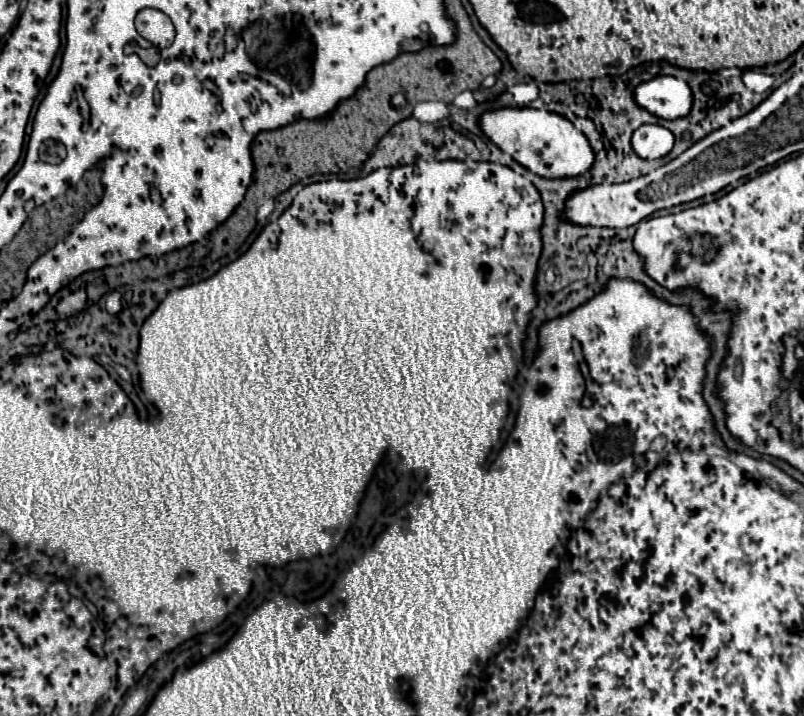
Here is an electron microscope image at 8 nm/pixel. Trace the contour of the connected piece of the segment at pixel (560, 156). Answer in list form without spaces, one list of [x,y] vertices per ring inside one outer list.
[[[497,109],[483,113],[481,129],[501,151],[545,179],[577,177],[587,173],[595,163],[595,151],[591,149],[587,137],[575,129],[571,121],[557,113],[541,109]]]

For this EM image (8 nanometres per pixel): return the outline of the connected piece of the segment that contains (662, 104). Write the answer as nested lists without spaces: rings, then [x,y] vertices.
[[[661,75],[647,83],[641,83],[635,89],[635,101],[655,117],[673,121],[687,117],[693,105],[693,95],[685,81]]]

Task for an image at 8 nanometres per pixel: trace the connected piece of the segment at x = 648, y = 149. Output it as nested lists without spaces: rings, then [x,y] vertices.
[[[641,125],[631,139],[633,151],[641,159],[659,159],[673,149],[673,133],[661,125]]]

